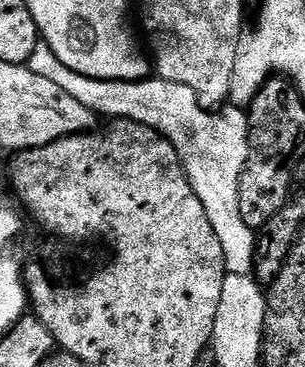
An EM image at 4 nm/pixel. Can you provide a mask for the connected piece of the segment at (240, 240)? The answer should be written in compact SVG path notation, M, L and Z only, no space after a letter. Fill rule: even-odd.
M43 45L36 46L26 66L38 73L38 77L46 77L46 81L54 81L54 85L66 89L74 101L82 101L82 105L96 112L97 116L129 119L163 135L176 148L190 185L198 201L202 201L202 209L206 209L206 217L210 217L210 225L214 225L218 241L222 241L225 272L229 275L246 275L253 270L257 232L242 221L242 213L238 209L238 181L248 156L250 134L248 116L241 108L228 105L223 109L205 109L186 85L159 77L141 79L138 83L82 77L82 73L66 69L66 65L54 57L52 50Z

